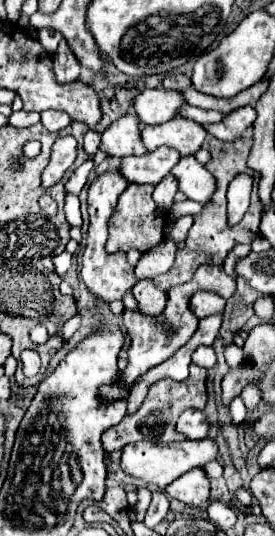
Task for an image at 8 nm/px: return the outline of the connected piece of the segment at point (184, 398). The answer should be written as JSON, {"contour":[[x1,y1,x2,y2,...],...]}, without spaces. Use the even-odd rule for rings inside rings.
{"contour":[[197,364,189,366,189,378,185,382,175,382,171,378,165,380,157,380,155,384,151,384,149,394,143,402,143,406,139,408,139,412,135,412,133,416,125,416,121,420,121,424,107,428,103,432,103,448,107,452,113,450,121,450,125,448,125,444,131,442,141,442,141,440,151,440,151,442,177,442,177,440,185,440,185,436,181,436,175,430,175,422,179,418,179,414,187,408,205,408,207,404,207,370,199,368]]}

